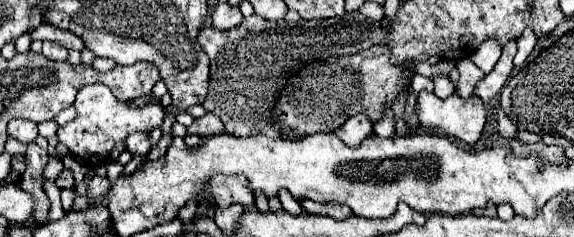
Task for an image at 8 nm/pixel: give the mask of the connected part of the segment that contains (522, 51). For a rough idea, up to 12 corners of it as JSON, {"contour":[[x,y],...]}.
{"contour":[[529,29],[517,39],[517,55],[513,63],[521,63],[531,55],[535,33]]}

